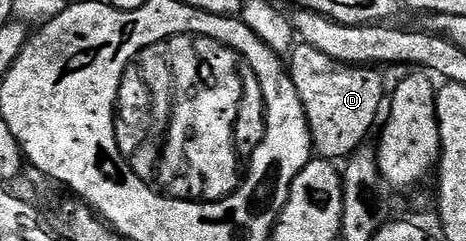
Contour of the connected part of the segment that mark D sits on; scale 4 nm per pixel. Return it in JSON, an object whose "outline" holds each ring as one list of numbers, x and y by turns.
{"outline":[[305,45,295,46,288,56,290,80,296,85,296,93,304,105,306,120,310,126,313,150,321,158,331,161,345,160,363,146,366,134,378,119,378,110,384,107,382,75,370,65,341,63,320,49]]}

